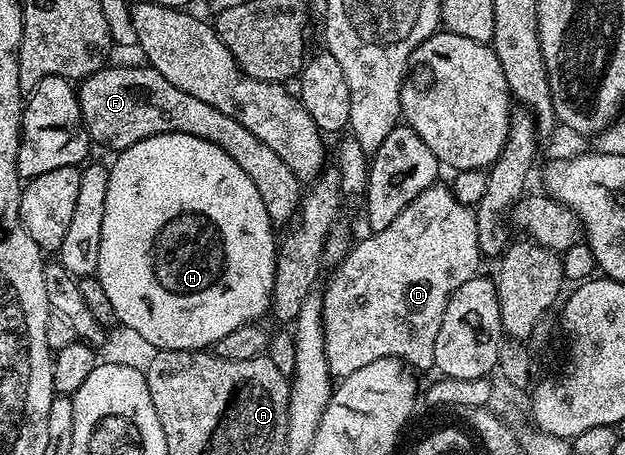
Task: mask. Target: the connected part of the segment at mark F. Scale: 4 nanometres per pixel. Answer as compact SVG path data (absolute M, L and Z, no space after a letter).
M141 65L106 67L90 77L80 78L76 86L79 111L90 142L94 146L120 151L160 133L182 133L207 139L207 143L215 143L215 147L227 151L227 155L247 171L274 226L288 226L296 217L303 196L303 183L295 171L291 171L291 167L287 167L287 163L283 163L283 159L279 159L263 139L251 135L243 123L235 123L231 115L223 115L223 111L211 107L211 103L202 103L195 99L195 95L179 91L179 87L175 87L175 83L167 83L159 71Z

